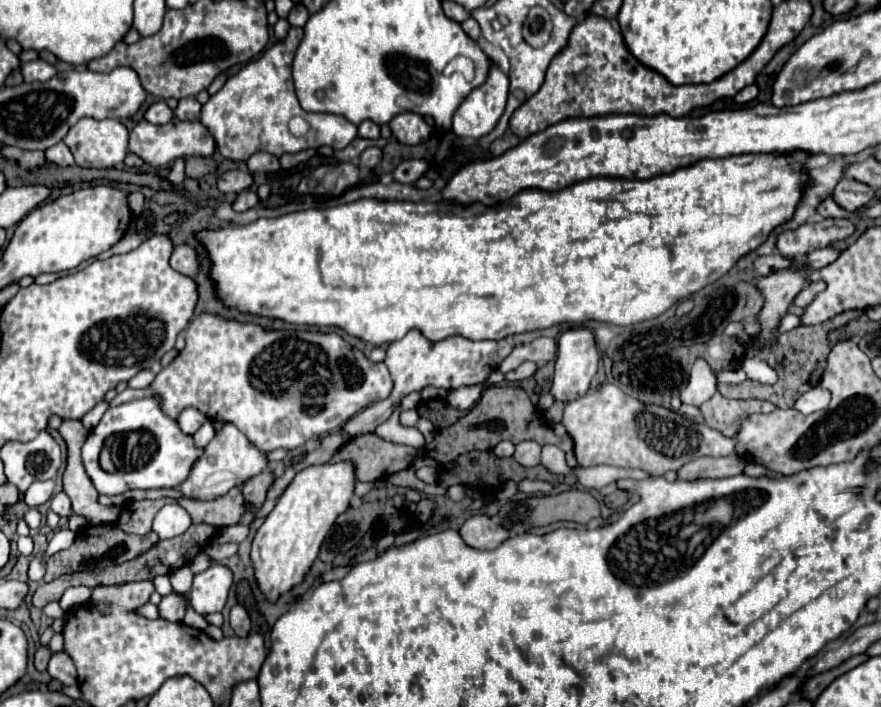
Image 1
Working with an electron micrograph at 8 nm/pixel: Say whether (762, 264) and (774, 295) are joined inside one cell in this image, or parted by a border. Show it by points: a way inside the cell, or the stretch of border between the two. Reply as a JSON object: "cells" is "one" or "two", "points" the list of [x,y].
{"cells":"two","points":[[759,277],[768,276],[769,274],[776,272],[777,270],[788,268],[789,266],[796,265],[798,263]]}

